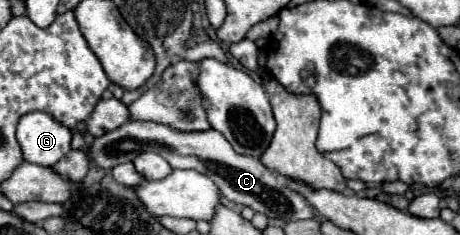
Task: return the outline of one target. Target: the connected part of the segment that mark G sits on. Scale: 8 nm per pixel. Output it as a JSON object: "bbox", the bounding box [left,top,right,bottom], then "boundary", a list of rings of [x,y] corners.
{"bbox":[17,111,71,167],"boundary":[[[33,111],[19,119],[17,141],[25,161],[47,167],[53,167],[71,151],[69,127],[43,111]]]}

